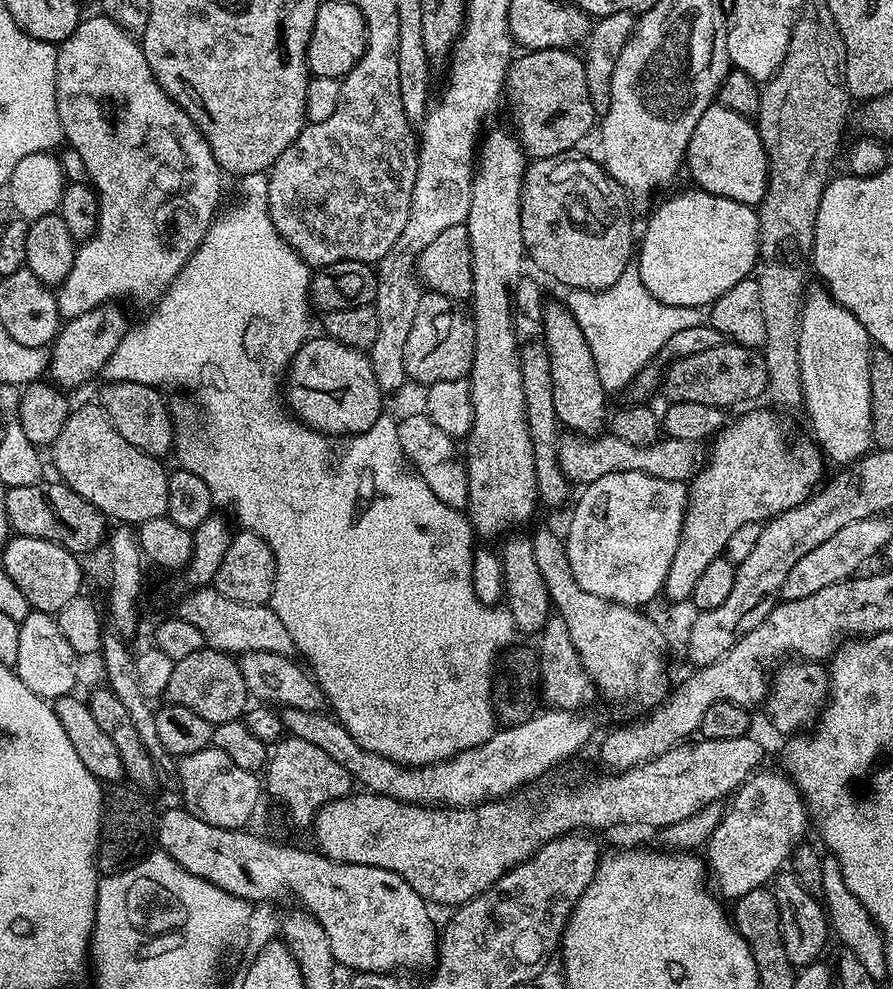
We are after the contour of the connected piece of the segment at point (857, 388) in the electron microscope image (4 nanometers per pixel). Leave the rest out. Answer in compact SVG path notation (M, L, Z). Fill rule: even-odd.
M823 287L803 297L800 325L796 329L800 382L804 391L803 411L808 411L815 443L821 453L836 466L847 466L873 447L872 399L868 331L850 310L837 303Z

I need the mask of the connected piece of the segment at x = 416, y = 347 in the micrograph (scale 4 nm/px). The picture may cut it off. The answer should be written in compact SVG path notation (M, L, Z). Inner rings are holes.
M425 291L418 302L418 314L414 314L414 326L410 326L410 335L406 338L406 358L404 359L404 375L409 381L417 380L421 386L463 380L471 373L474 358L474 342L476 327L472 325L472 317L464 312L457 301L440 292Z

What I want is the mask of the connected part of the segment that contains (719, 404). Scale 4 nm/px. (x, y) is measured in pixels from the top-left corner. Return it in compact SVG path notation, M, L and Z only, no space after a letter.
M725 342L714 346L714 350L702 350L702 354L690 354L690 358L682 358L681 360L676 360L673 364L667 365L666 371L662 376L662 396L664 392L665 401L677 404L678 402L702 402L706 406L714 406L715 408L723 408L725 410L731 410L735 404L744 404L747 400L756 400L759 396L763 397L768 390L768 375L764 369L763 359L753 349L743 348L740 344L734 344L731 342Z

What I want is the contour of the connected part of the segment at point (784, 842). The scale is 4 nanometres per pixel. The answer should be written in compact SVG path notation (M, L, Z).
M783 771L753 772L732 793L718 826L706 843L706 868L711 879L712 876L716 879L715 891L725 901L734 902L742 894L750 894L750 890L765 887L789 863L804 827L807 829L809 824L804 800Z

